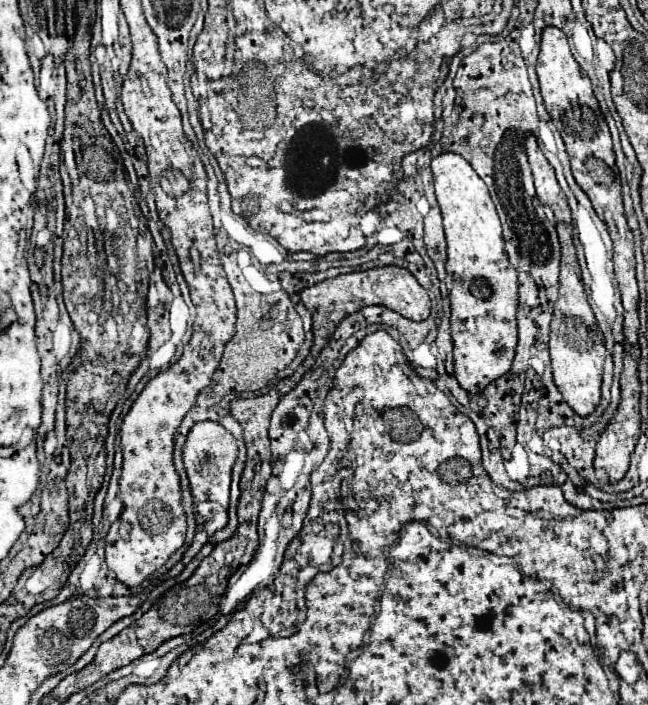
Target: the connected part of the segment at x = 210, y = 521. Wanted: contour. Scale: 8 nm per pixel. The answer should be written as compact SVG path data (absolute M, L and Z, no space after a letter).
M204 420L196 422L188 434L186 446L184 446L184 464L186 472L190 478L192 486L192 496L194 496L194 506L198 510L198 532L192 542L192 546L186 550L184 558L176 566L176 576L182 572L182 568L200 552L200 548L208 542L208 538L216 532L222 530L228 524L228 502L230 502L230 472L238 456L238 446L236 438L218 422Z

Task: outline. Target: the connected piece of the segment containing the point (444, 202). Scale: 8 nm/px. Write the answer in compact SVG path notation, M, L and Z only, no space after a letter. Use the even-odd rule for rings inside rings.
M446 152L432 158L432 172L448 240L446 272L454 280L450 290L454 376L464 390L478 394L506 374L514 360L518 342L518 274L504 252L502 226L490 192L468 160Z

